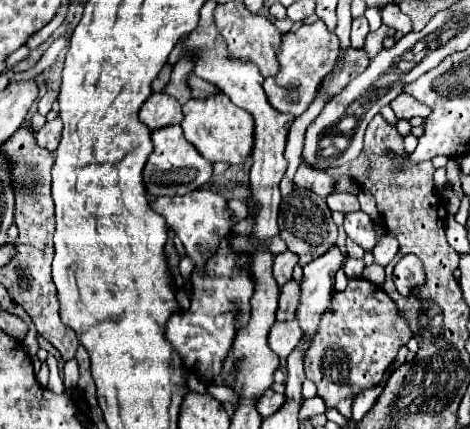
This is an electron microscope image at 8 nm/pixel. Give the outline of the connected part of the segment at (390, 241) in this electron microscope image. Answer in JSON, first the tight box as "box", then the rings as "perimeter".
{"box":[373,232,399,266],"perimeter":[[[387,232],[387,234],[383,234],[383,238],[379,240],[377,248],[373,250],[375,264],[379,264],[379,266],[387,266],[387,264],[395,258],[397,250],[399,250],[399,242],[395,240],[395,236],[391,236],[389,232]]]}

